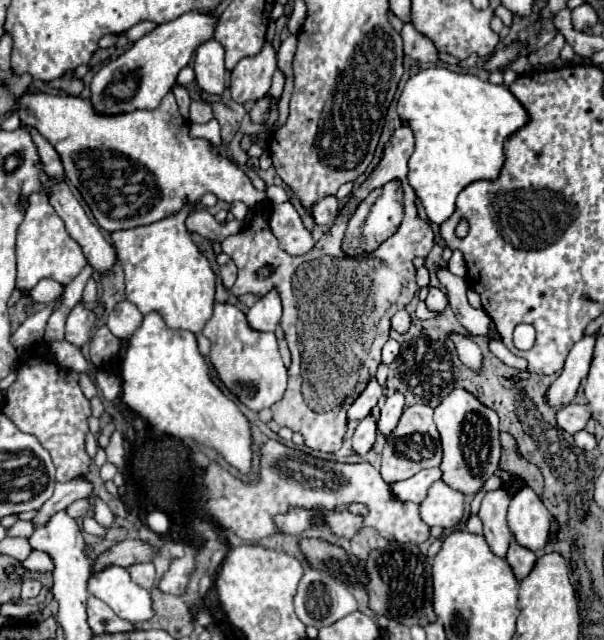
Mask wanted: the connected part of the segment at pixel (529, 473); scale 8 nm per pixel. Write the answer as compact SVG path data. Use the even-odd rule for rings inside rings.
M508 432L500 434L500 442L502 442L500 468L514 474L514 476L518 476L520 480L524 480L540 496L542 486L544 486L544 478L542 478L540 470L520 456L520 452L516 450L516 440Z

